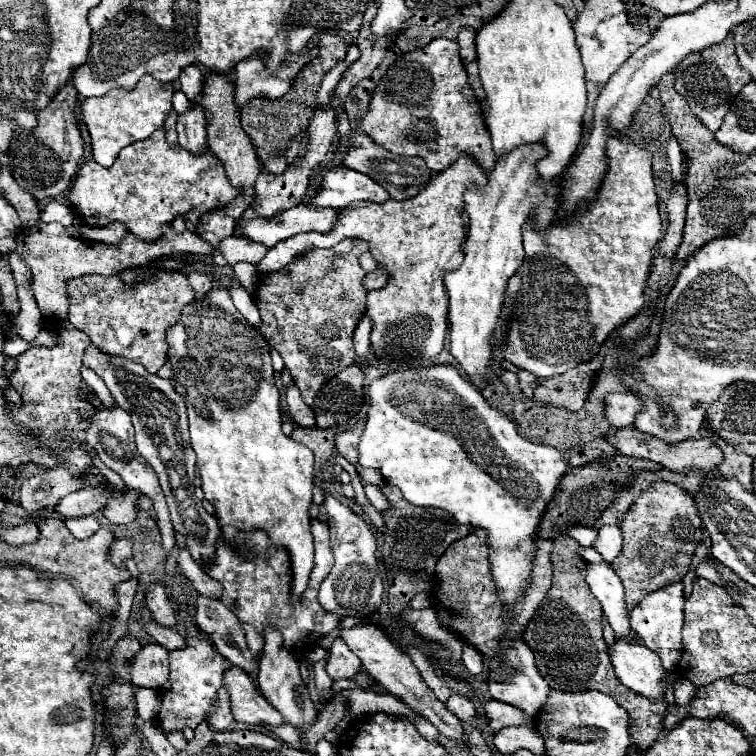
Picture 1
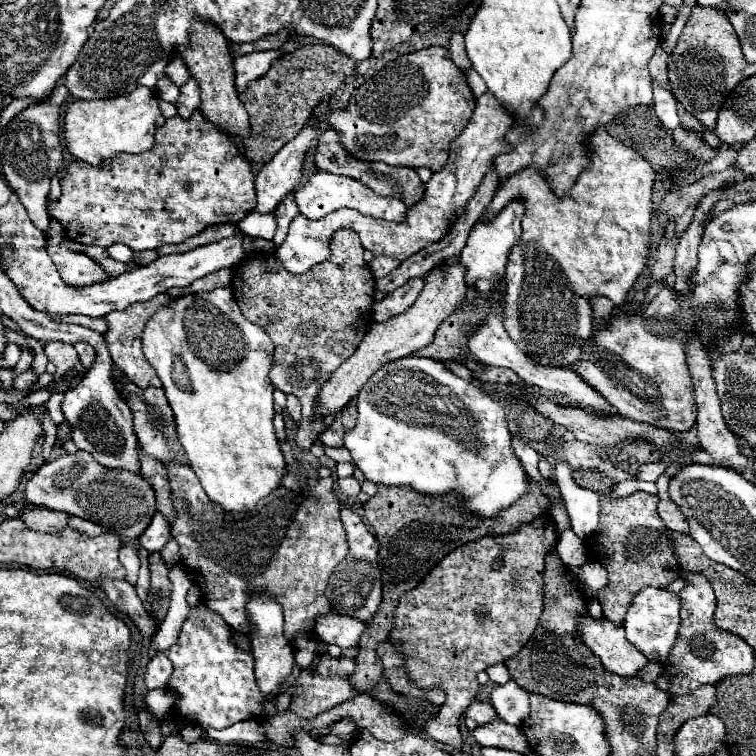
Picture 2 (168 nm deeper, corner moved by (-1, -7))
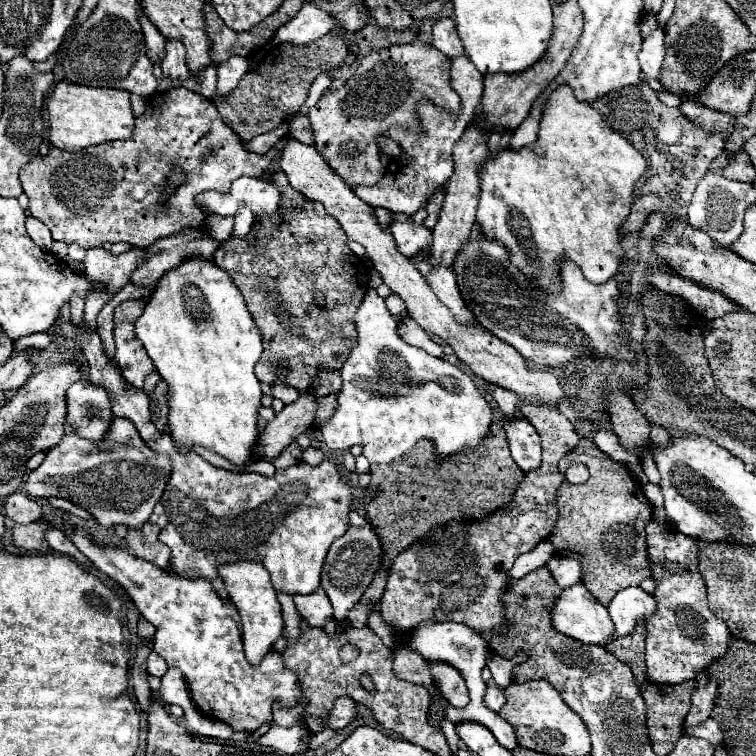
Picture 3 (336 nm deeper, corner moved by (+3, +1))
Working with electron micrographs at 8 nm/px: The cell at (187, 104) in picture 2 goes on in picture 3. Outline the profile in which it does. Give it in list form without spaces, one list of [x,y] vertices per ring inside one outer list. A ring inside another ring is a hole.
[[[166,41],[166,53],[160,61],[162,75],[170,79],[186,79],[190,77],[188,65],[186,65],[186,49],[178,41]]]

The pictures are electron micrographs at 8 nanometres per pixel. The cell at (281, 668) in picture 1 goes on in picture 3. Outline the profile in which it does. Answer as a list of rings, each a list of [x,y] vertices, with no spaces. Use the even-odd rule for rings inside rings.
[[[244,559],[240,563],[222,563],[220,577],[224,579],[230,601],[236,605],[236,609],[240,613],[246,659],[252,665],[258,665],[260,659],[272,649],[272,643],[278,637],[282,637],[282,627],[284,627],[280,603],[276,599],[276,591],[272,587],[272,583],[270,583],[270,575],[268,575],[268,571],[264,571],[262,563],[256,563],[256,559]]]

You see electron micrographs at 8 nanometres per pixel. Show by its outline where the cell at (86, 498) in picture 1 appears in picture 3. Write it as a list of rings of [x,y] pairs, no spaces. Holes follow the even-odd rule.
[[[12,493],[6,497],[4,513],[8,519],[12,519],[14,523],[20,523],[20,525],[30,525],[30,523],[42,519],[40,505],[22,493]]]

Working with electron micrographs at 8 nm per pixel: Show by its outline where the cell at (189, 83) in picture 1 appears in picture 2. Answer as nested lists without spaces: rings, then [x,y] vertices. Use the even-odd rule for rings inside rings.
[[[174,57],[168,67],[166,67],[166,75],[174,81],[176,87],[182,87],[188,79],[190,79],[190,71],[186,67],[186,63],[180,59],[180,57]]]

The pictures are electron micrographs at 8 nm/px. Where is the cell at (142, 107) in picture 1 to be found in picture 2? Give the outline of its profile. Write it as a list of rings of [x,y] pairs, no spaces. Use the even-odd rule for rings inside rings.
[[[136,87],[132,93],[112,99],[72,101],[64,117],[64,137],[76,159],[86,161],[92,167],[100,167],[100,163],[106,163],[112,155],[144,153],[152,149],[156,119],[160,115],[160,99],[154,91],[148,91],[148,87]]]

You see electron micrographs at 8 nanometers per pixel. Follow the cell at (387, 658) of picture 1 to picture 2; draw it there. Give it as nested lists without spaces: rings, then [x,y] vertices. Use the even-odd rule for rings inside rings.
[[[336,611],[316,619],[316,631],[318,637],[326,643],[334,643],[338,645],[342,651],[354,649],[358,651],[360,647],[360,635],[366,631],[366,623],[356,619],[356,617],[348,617],[348,615],[340,615]]]

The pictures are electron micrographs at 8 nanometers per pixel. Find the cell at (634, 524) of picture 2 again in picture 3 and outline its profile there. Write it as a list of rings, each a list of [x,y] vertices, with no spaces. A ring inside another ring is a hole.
[[[580,439],[578,445],[560,459],[558,471],[564,475],[570,463],[584,463],[590,471],[590,479],[584,485],[562,481],[558,495],[560,519],[548,541],[554,545],[556,555],[580,563],[582,583],[604,607],[608,607],[620,589],[638,585],[650,577],[644,529],[648,519],[652,519],[652,505],[644,497],[642,485],[628,469],[608,459],[590,439]]]

